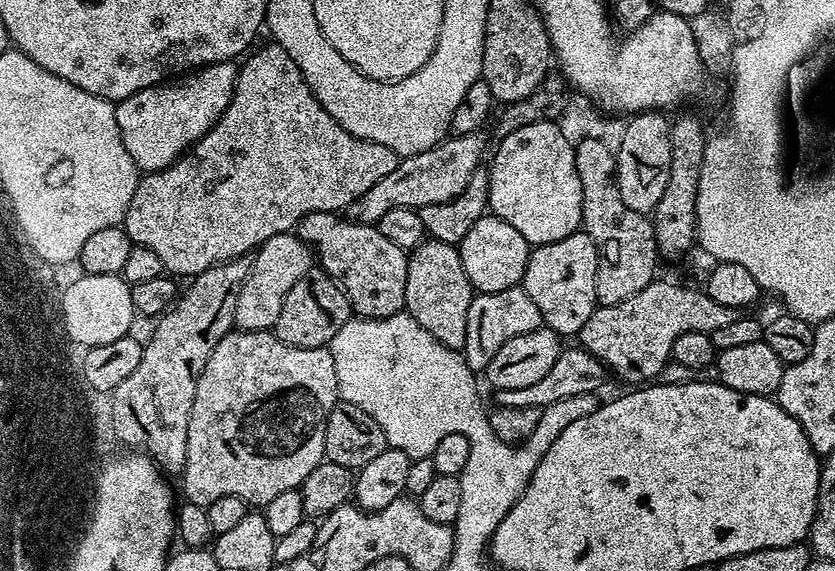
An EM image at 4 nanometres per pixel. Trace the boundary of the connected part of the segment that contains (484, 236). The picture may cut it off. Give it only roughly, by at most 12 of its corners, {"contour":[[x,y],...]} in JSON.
{"contour":[[485,214],[458,246],[477,293],[523,281],[530,246]]}

